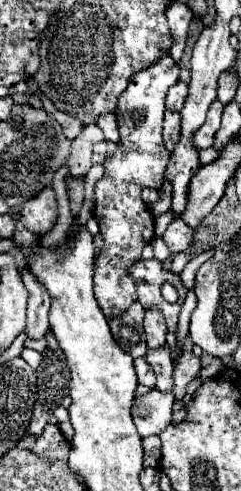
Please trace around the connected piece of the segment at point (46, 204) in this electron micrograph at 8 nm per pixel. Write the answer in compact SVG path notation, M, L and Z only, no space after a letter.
M45 189L41 195L25 203L21 211L21 223L37 235L45 235L47 231L51 231L55 221L57 221L57 201L53 189Z

